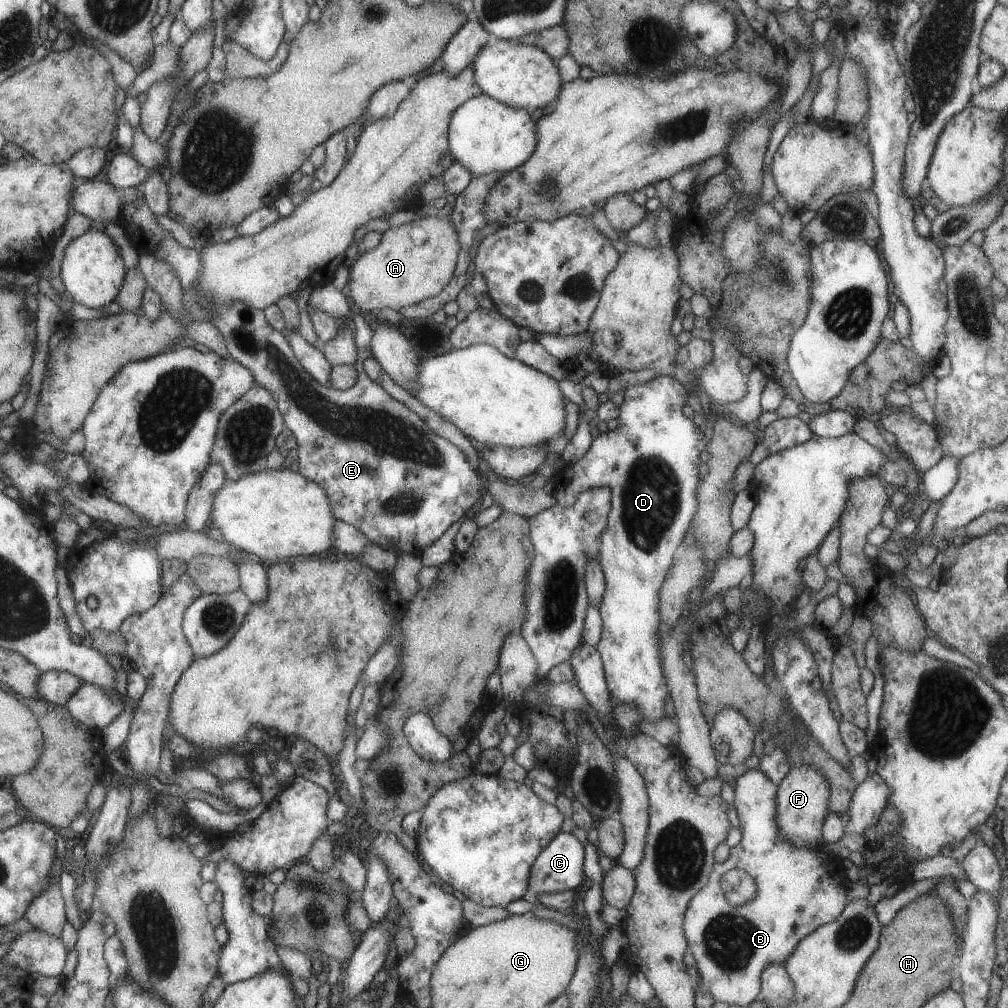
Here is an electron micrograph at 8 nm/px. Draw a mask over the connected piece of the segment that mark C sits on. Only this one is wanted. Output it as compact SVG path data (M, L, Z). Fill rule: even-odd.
M560 832L536 856L529 870L528 889L523 899L531 902L540 894L560 893L573 890L583 880L583 846L572 833Z

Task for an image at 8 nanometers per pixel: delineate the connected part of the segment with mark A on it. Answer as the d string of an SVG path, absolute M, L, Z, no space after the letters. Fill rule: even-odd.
M424 216L408 224L391 227L382 233L382 239L375 248L367 249L348 269L349 292L347 296L359 307L363 315L373 315L381 308L398 311L403 306L419 304L422 300L439 294L453 276L459 245L456 230L448 224L449 217Z

